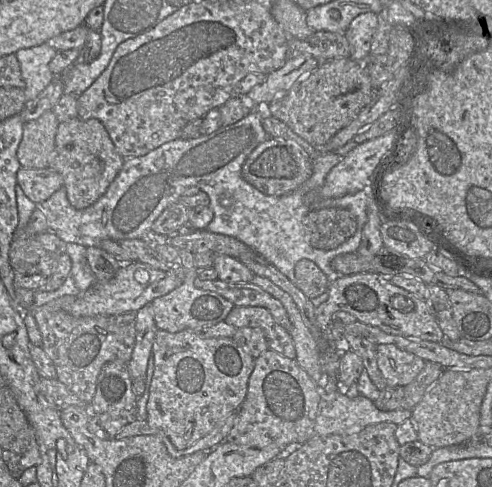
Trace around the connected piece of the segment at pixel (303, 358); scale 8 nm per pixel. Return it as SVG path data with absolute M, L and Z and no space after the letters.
M254 275L251 283L262 288L284 306L292 324L290 335L296 350L295 360L319 388L324 376L320 364L321 352L292 297L265 277Z

